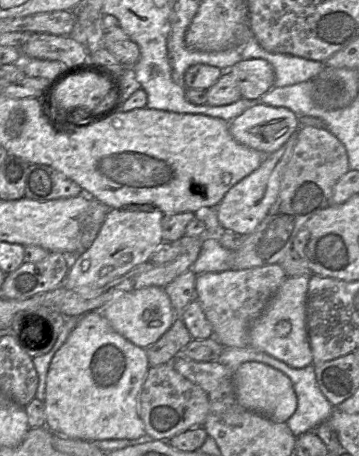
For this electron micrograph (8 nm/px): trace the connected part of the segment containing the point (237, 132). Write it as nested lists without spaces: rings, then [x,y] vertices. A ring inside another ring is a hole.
[[[259,103],[229,122],[229,131],[237,142],[269,155],[300,126],[300,118],[290,109]]]

